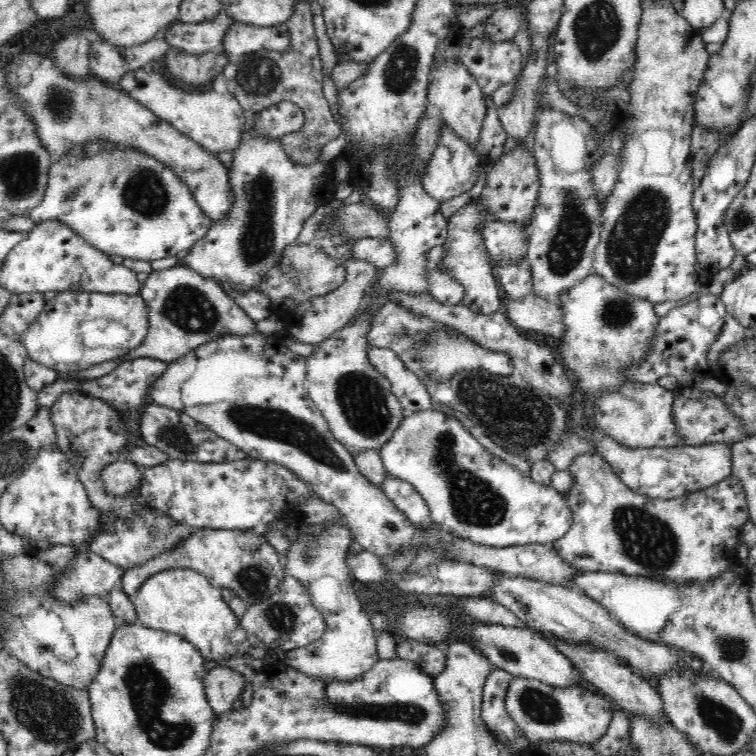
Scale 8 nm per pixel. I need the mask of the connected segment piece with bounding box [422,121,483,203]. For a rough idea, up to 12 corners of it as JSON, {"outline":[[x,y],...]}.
{"outline":[[444,121],[422,176],[439,203],[476,184],[480,152]]}

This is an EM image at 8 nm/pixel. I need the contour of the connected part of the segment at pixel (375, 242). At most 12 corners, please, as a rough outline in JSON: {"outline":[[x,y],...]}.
{"outline":[[362,237],[352,255],[382,270],[396,262],[388,239]]}

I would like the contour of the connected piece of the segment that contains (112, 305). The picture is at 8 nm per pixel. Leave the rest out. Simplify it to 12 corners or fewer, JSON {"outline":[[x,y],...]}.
{"outline":[[61,292],[22,336],[29,359],[92,368],[138,348],[140,294]]}

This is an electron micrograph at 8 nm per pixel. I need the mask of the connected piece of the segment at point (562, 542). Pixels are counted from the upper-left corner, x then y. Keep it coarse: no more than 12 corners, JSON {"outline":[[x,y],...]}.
{"outline":[[579,454],[553,545],[578,571],[709,582],[751,520],[734,475],[664,500]]}

